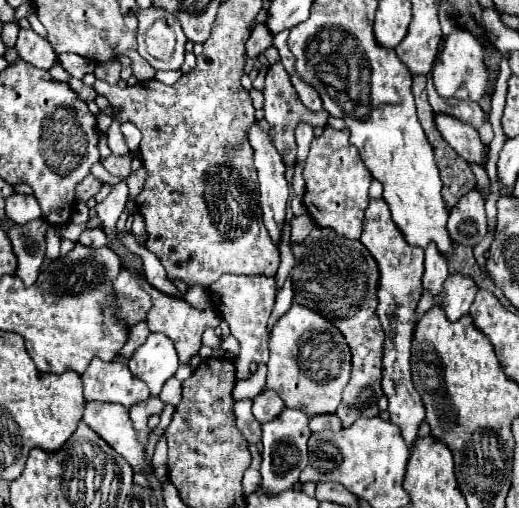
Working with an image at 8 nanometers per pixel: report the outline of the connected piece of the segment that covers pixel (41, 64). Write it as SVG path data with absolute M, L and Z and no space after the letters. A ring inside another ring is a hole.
M20 28L18 40L16 40L16 50L22 60L26 60L42 70L50 70L58 58L58 54L50 46L50 42L42 36L38 36L32 28L30 30Z

